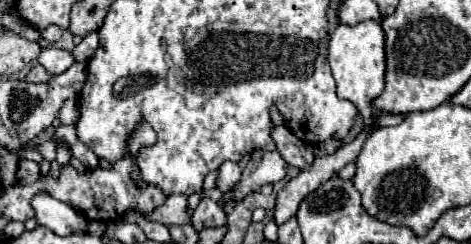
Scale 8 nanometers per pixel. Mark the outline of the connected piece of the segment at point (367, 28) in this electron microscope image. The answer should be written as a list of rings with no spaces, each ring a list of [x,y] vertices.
[[[362,21],[362,23],[354,25],[354,27],[350,27],[350,25],[338,25],[338,29],[330,37],[328,63],[330,63],[332,75],[336,79],[336,95],[340,99],[352,101],[360,109],[360,115],[364,117],[364,123],[366,125],[372,123],[374,111],[372,111],[372,105],[370,103],[384,89],[384,69],[386,69],[386,59],[384,59],[384,31],[382,31],[380,23],[376,23],[376,21]]]

